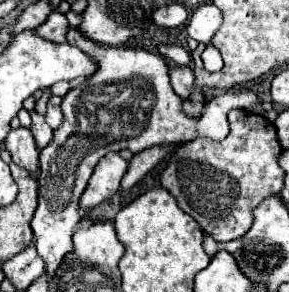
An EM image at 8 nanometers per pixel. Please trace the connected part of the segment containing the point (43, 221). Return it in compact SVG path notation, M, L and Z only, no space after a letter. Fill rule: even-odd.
M69 28L67 30L67 42L81 48L85 54L93 56L99 62L99 70L87 78L81 86L71 88L65 98L63 98L63 114L65 114L65 124L55 130L53 140L47 144L47 148L41 150L41 172L39 172L39 206L33 214L31 228L35 234L35 246L39 256L45 262L47 276L53 276L63 258L73 252L73 240L71 236L77 230L77 224L81 220L79 214L79 198L83 190L87 188L87 182L93 174L93 168L97 162L107 154L107 152L119 152L123 148L131 150L133 154L139 154L147 148L153 146L181 146L185 142L191 142L195 138L211 138L211 140L223 140L229 134L229 122L227 114L233 108L239 110L253 110L257 114L265 114L259 110L259 96L255 92L225 92L219 94L217 98L209 100L203 108L201 118L187 118L181 112L181 98L171 90L171 82L167 78L169 64L161 56L155 56L147 50L133 50L133 48L113 48L113 46L101 46L79 34L79 30Z

